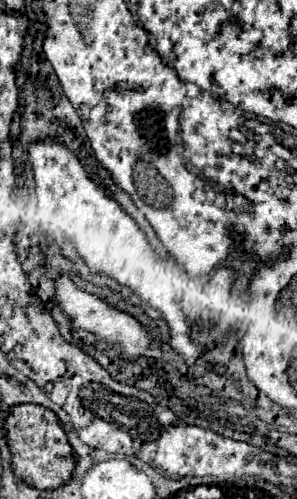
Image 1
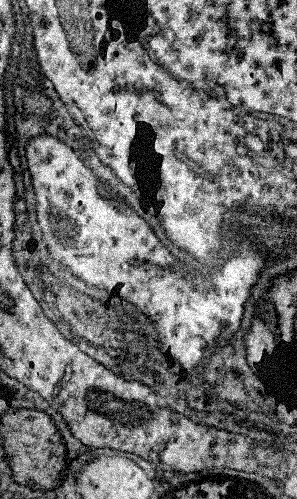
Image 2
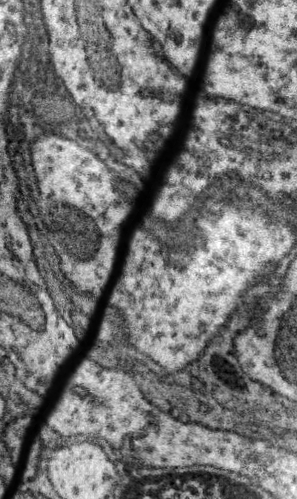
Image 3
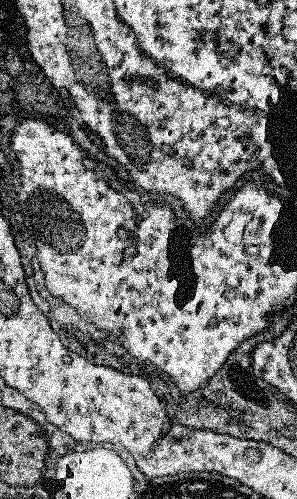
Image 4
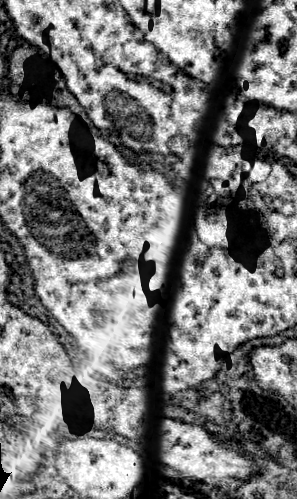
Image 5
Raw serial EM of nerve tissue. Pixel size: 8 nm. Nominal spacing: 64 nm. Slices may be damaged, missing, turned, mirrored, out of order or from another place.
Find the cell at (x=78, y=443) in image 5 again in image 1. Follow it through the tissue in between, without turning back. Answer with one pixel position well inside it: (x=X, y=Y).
(x=116, y=486)

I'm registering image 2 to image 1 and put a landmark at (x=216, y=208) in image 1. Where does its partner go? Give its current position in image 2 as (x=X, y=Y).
(x=220, y=207)

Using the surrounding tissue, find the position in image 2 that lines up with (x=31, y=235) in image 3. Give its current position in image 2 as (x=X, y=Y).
(x=17, y=229)

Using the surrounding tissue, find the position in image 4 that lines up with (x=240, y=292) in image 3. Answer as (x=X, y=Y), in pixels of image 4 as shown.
(x=258, y=300)

